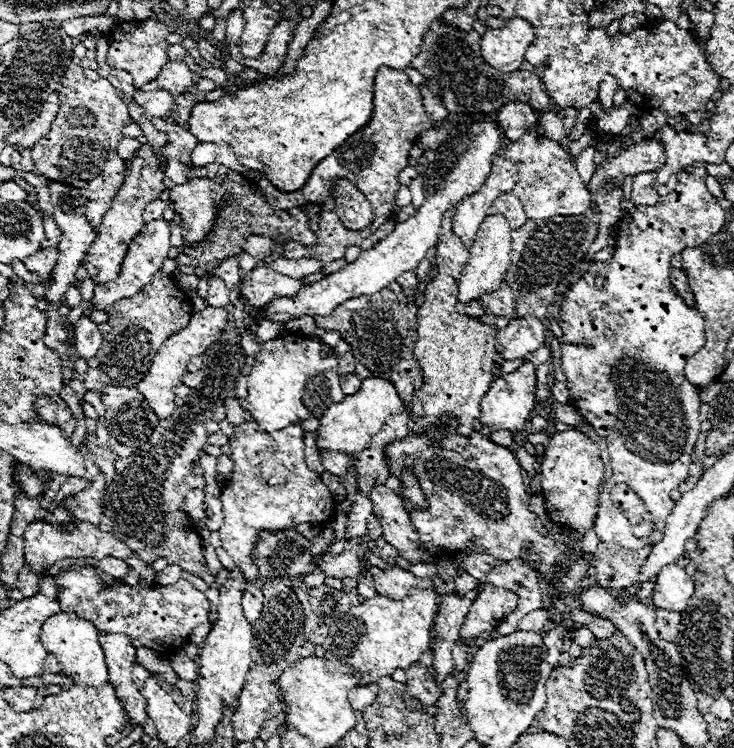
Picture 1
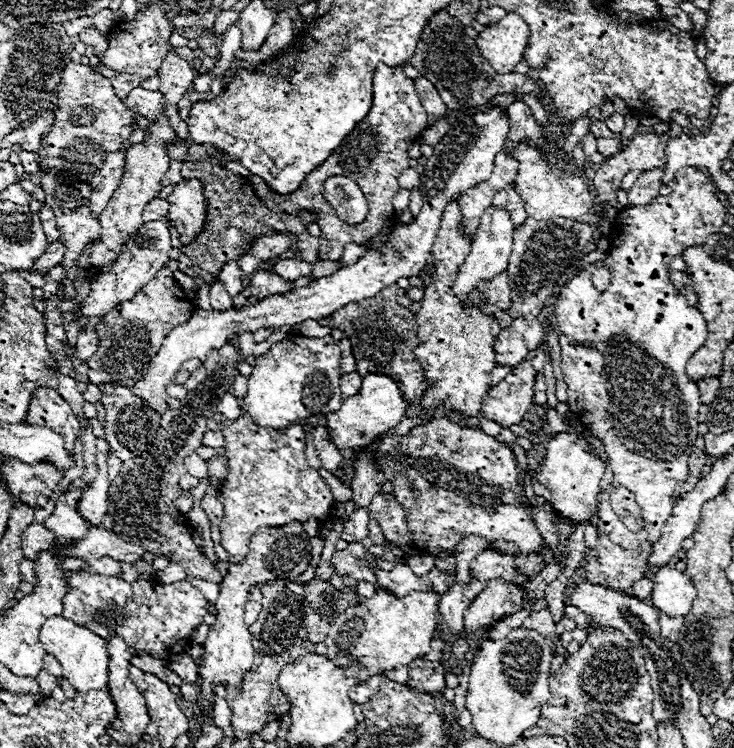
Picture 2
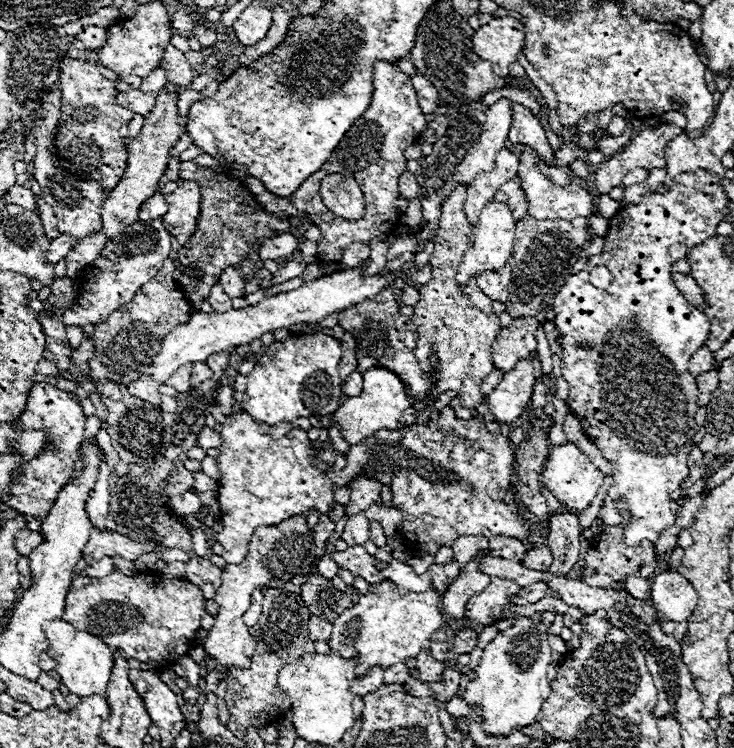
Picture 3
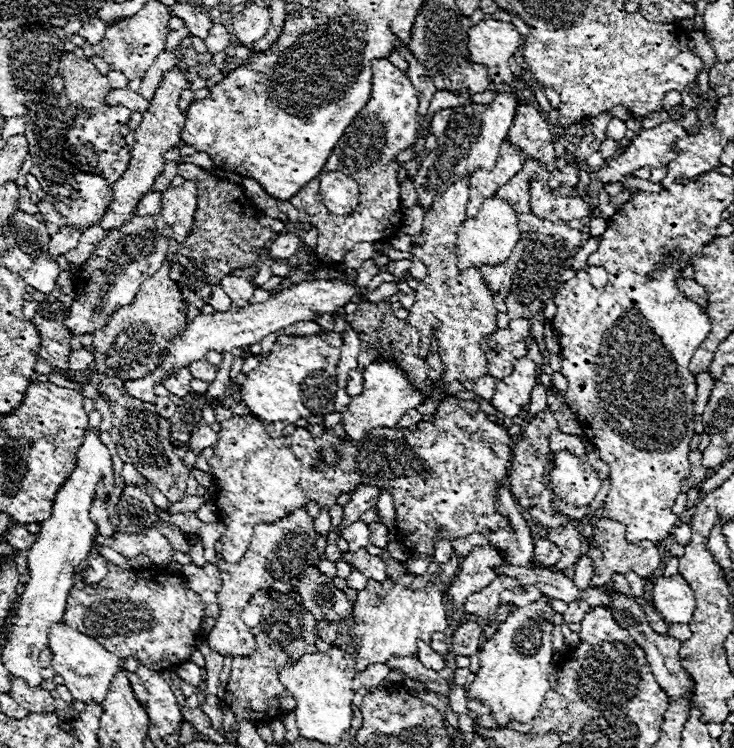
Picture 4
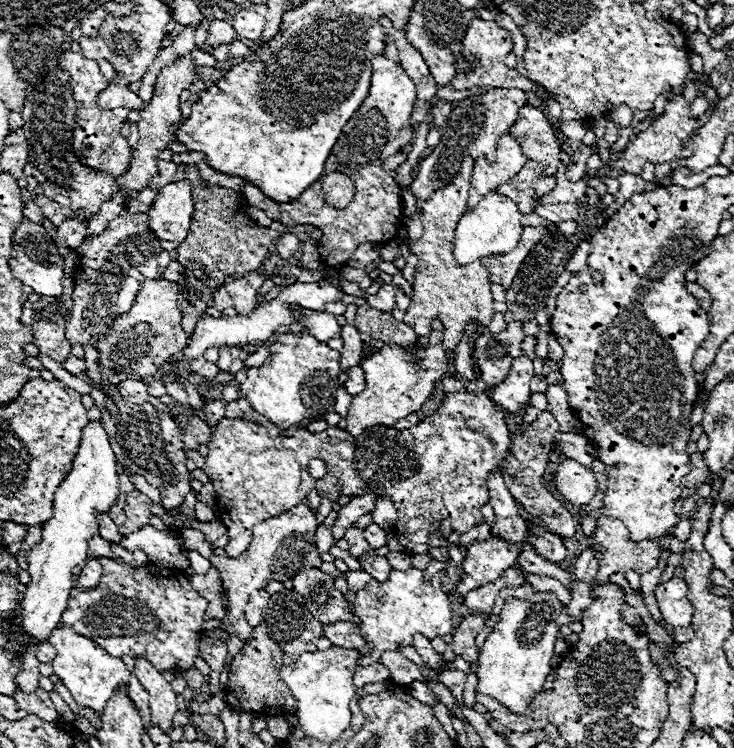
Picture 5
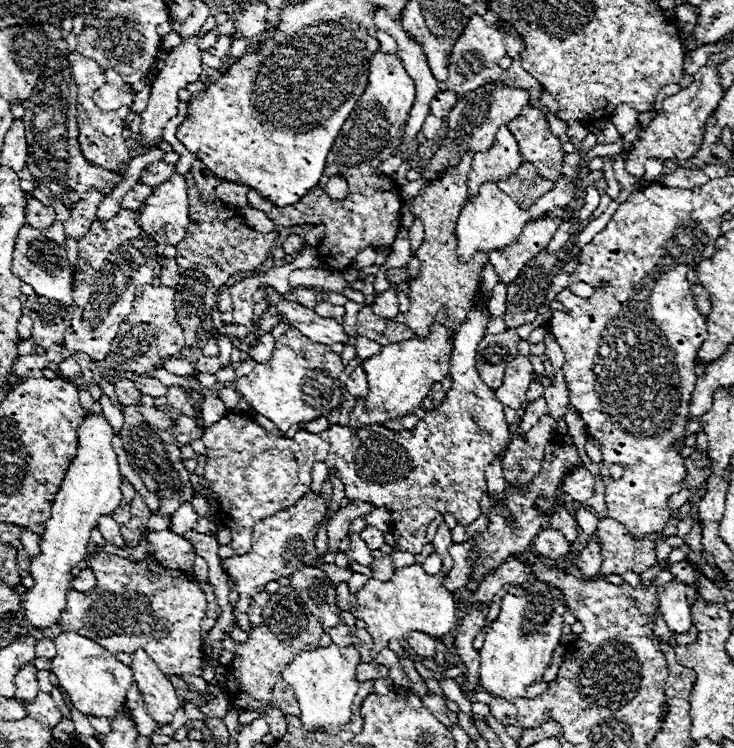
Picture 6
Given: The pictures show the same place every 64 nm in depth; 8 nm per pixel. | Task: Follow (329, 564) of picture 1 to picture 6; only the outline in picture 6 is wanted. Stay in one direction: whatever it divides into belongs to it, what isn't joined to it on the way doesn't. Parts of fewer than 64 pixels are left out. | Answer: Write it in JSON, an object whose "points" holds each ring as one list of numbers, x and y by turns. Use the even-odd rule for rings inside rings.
{"points":[[374,552,374,566,370,570,372,570,372,576,374,578,388,582,390,576,394,574,394,566,392,566,390,556,386,556,382,552]]}

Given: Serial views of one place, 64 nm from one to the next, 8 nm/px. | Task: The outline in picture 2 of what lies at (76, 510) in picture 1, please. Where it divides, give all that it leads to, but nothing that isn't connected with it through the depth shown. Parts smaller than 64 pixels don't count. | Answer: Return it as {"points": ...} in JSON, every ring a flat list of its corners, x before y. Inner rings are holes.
{"points":[[98,476,98,482,82,490,78,512,92,526,100,526,106,510,108,510,108,478]]}

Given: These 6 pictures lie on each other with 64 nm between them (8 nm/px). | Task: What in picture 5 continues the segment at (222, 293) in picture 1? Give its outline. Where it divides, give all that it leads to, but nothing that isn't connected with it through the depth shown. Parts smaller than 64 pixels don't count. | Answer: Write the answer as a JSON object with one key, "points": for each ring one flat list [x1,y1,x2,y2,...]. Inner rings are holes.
{"points":[[220,286,220,288,216,288,216,292,214,292,214,300,212,300,212,306,214,306,216,310,220,310,220,312,232,306,232,300,230,300,230,296,228,296,228,292,224,290,224,286]]}

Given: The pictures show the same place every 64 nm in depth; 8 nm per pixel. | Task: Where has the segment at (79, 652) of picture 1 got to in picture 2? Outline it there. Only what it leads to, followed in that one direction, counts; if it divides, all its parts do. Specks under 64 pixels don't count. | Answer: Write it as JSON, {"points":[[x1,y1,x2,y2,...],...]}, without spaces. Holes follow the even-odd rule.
{"points":[[52,616,42,624,40,640,48,654,52,654,62,664,62,676,70,680,70,684,80,690,104,690,108,686,108,648,104,638,96,636,84,626,74,624,68,618]]}

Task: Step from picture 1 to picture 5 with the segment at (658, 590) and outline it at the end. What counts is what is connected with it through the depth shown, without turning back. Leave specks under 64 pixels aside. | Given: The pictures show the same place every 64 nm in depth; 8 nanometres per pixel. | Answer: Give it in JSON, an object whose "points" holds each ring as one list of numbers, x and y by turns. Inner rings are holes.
{"points":[[674,576,668,582,660,582,656,586,656,600,666,626,690,626,694,608,688,600,688,584,682,578]]}

